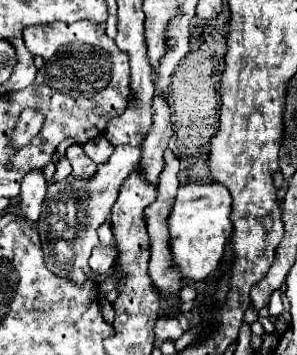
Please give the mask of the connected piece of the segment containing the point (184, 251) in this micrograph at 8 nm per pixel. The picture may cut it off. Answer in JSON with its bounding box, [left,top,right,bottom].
[168,183,232,281]

